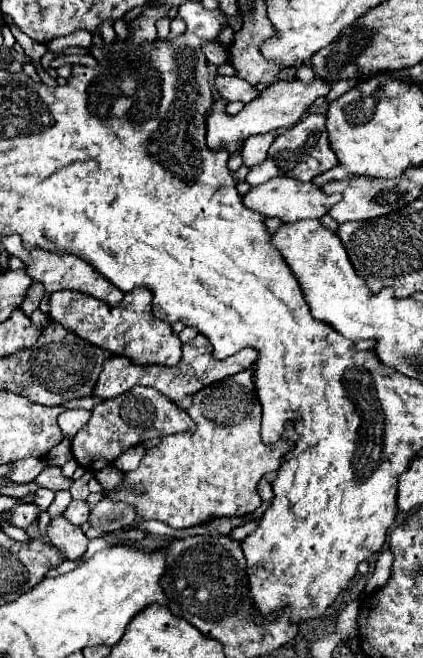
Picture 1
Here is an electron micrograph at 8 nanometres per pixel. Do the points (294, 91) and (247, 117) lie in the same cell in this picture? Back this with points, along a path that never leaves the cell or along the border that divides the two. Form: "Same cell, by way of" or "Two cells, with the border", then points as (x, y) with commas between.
Same cell, by way of (272, 104)

